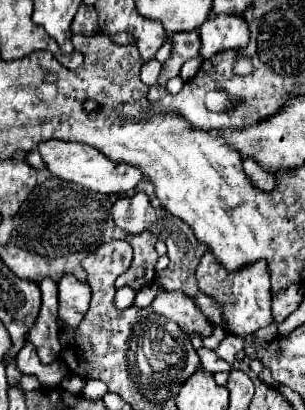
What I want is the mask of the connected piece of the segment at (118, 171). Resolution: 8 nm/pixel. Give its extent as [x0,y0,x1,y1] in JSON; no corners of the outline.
[39,140,145,194]

